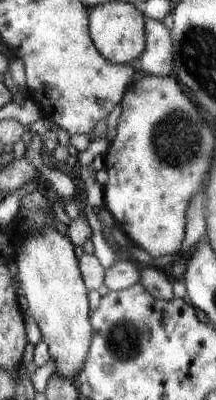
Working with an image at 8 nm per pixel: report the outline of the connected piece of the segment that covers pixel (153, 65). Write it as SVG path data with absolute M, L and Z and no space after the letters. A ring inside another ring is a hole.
M146 16L144 17L144 20L146 48L139 56L139 60L136 63L140 62L145 75L154 75L159 77L173 75L174 47L168 22L162 22Z

